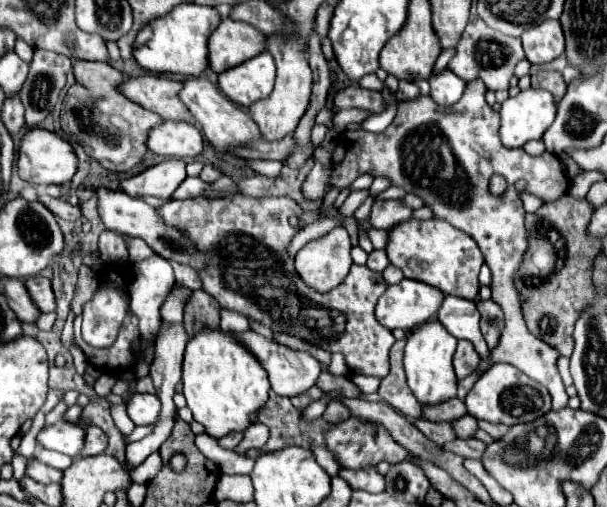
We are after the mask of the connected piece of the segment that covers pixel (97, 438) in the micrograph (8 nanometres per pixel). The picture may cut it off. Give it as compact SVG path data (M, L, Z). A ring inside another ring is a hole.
M76 421L74 425L84 427L84 433L86 433L86 437L84 437L84 449L82 449L82 457L90 457L90 455L100 455L100 453L104 453L106 445L108 445L108 437L104 435L102 429L92 427L92 425L84 423L84 421Z

